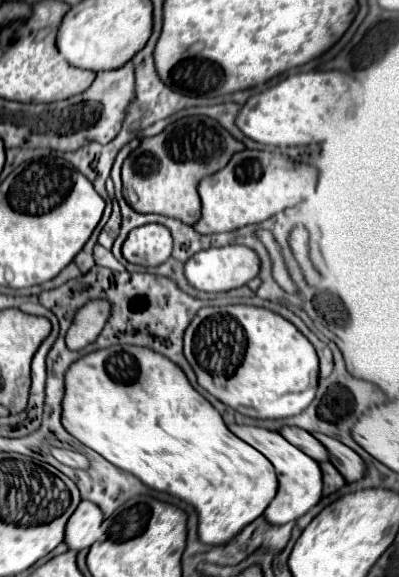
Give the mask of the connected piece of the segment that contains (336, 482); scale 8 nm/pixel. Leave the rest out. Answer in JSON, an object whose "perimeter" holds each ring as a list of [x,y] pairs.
{"perimeter":[[[329,460],[321,462],[321,470],[323,470],[323,494],[325,496],[333,494],[345,484],[345,478],[339,474],[339,470]]]}

